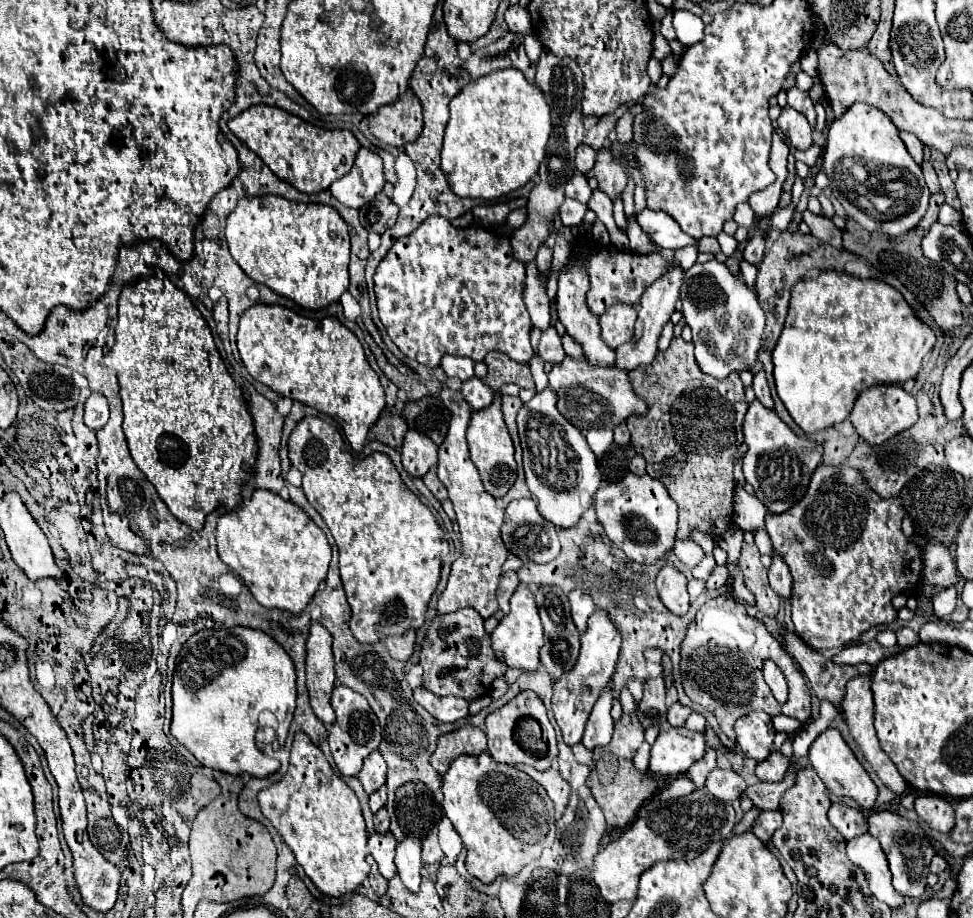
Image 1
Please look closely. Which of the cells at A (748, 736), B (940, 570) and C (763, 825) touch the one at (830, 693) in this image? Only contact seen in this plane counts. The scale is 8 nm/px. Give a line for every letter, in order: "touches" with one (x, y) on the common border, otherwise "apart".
A: apart
B: apart
C: apart

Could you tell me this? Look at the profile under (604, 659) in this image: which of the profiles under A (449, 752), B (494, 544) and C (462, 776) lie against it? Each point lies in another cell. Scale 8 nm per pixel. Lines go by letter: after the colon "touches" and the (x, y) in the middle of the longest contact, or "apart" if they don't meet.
A: apart
B: apart
C: apart

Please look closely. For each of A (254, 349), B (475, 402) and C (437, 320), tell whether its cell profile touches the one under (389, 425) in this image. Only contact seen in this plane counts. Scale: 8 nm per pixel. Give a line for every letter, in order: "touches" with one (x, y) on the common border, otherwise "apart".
A: touches (375, 421)
B: apart
C: apart

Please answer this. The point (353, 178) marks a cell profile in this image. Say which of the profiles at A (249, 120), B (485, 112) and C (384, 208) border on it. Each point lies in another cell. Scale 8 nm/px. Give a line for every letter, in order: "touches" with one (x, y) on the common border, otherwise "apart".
A: touches (348, 170)
B: apart
C: touches (370, 201)

